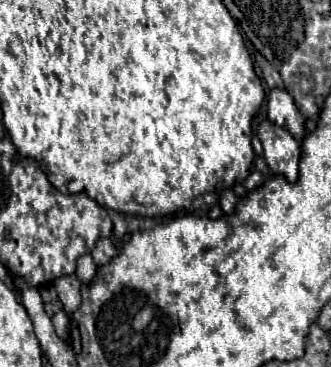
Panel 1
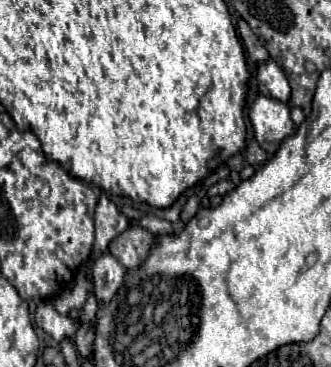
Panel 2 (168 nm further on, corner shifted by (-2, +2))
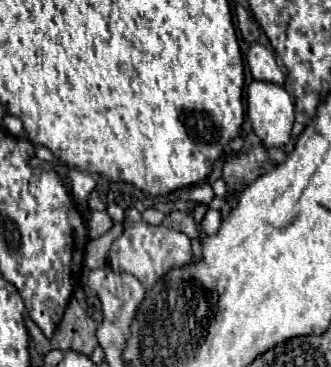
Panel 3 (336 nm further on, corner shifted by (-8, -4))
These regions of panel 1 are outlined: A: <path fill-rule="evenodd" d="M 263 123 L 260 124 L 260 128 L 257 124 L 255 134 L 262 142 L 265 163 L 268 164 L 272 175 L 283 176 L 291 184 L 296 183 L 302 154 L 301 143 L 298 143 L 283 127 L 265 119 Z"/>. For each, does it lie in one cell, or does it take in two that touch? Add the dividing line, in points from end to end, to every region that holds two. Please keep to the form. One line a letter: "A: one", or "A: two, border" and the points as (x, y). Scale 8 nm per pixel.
A: one

